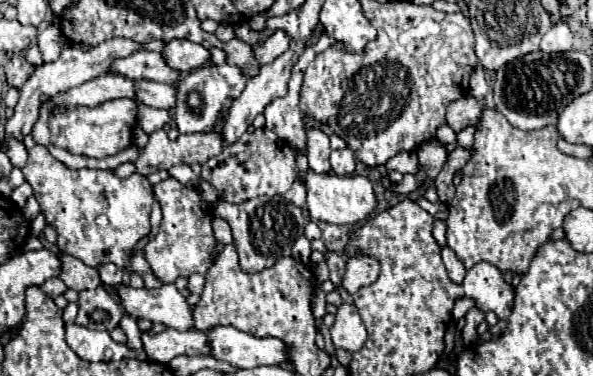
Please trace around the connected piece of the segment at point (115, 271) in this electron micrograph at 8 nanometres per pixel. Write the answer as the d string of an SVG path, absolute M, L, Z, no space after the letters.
M105 263L99 267L99 275L101 275L101 281L105 285L119 285L121 279L123 279L123 271L119 267L115 267L113 263Z

